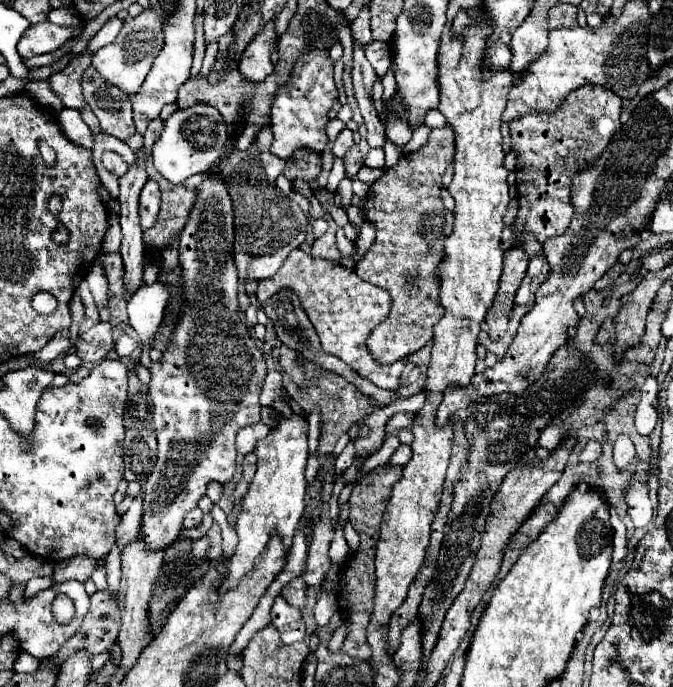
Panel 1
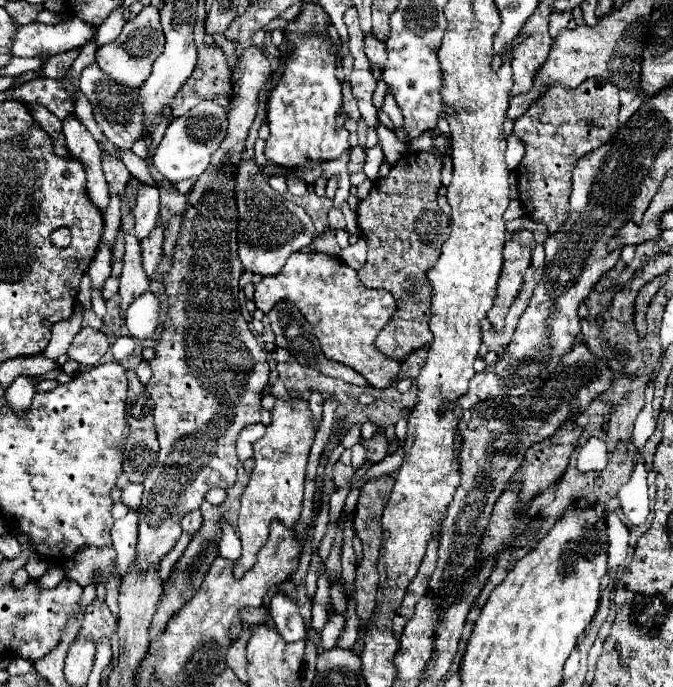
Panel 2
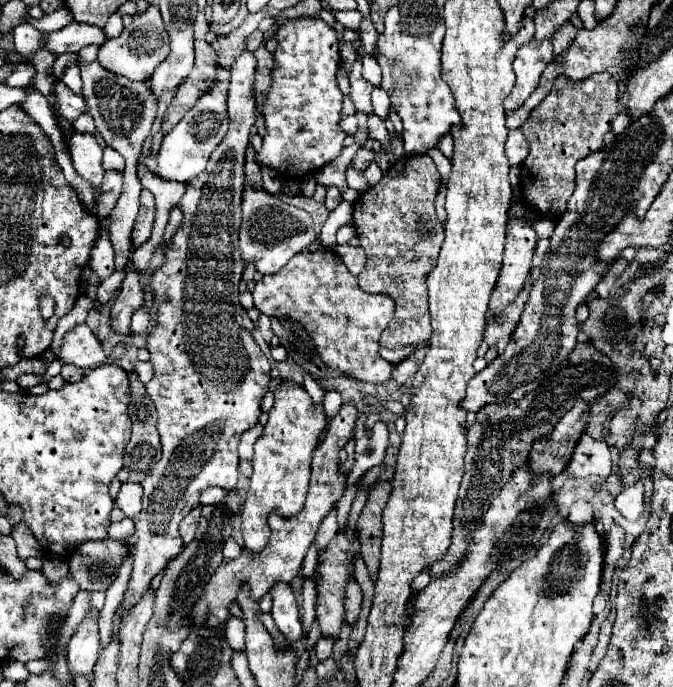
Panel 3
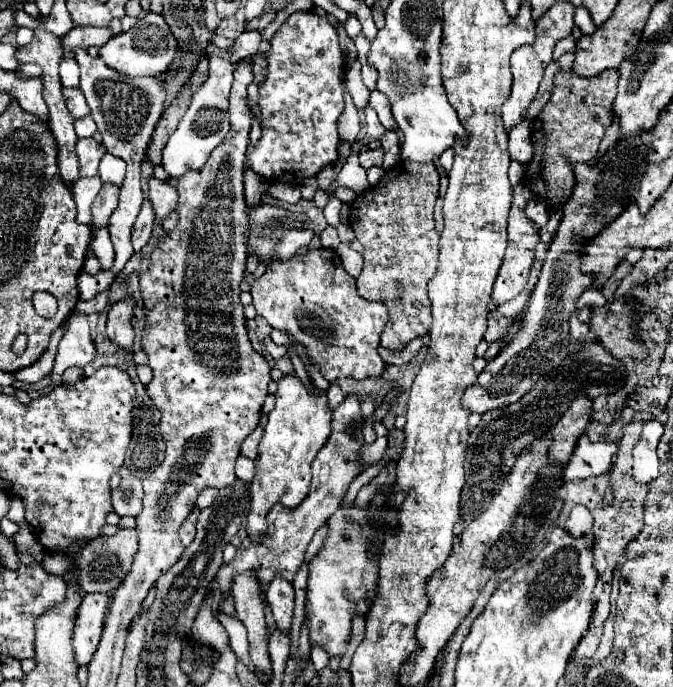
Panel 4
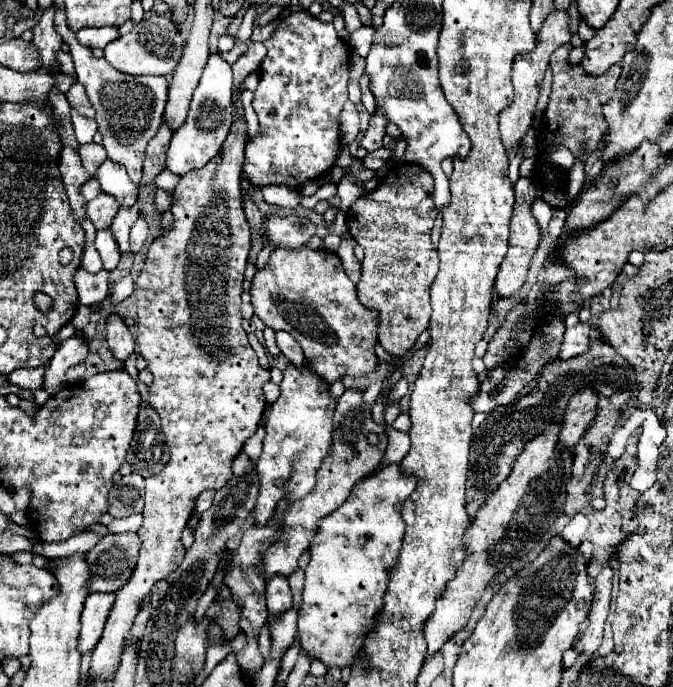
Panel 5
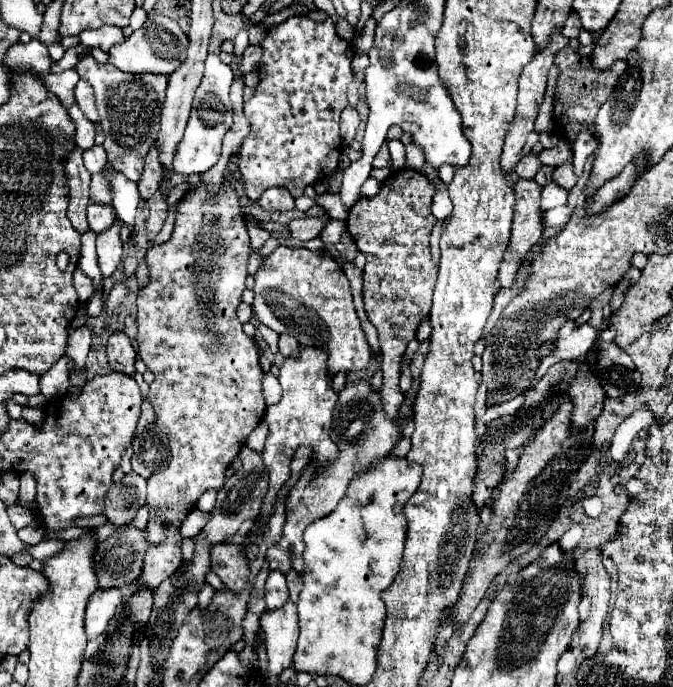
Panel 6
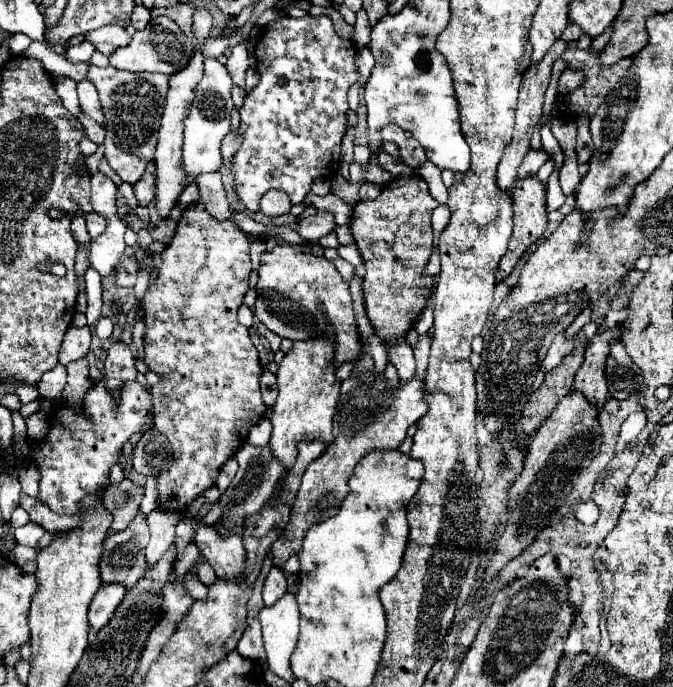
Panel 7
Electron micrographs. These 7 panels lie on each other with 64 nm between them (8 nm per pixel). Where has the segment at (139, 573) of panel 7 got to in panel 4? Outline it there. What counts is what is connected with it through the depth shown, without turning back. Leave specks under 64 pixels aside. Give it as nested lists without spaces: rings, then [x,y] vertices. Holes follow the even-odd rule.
[[[120,530],[112,536],[98,536],[94,538],[76,558],[74,566],[80,570],[78,582],[82,586],[82,592],[112,592],[116,590],[126,574],[130,572],[134,554],[138,548],[138,538],[136,530]]]

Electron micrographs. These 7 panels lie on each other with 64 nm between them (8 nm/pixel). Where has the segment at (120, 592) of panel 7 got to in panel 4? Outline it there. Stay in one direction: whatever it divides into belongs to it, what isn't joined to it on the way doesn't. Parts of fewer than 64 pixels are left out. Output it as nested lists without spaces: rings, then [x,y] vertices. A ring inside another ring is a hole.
[[[84,594],[78,610],[78,620],[74,628],[74,652],[80,666],[90,664],[104,626],[104,616],[108,608],[108,594]]]

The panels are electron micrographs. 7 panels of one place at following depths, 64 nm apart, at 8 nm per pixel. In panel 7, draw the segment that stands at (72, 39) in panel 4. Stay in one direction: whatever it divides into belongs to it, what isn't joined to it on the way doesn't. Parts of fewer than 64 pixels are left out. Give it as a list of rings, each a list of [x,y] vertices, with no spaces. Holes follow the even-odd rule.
[[[102,26],[90,34],[86,34],[86,40],[90,40],[96,50],[100,50],[104,56],[110,56],[116,48],[130,44],[130,34],[122,26]]]

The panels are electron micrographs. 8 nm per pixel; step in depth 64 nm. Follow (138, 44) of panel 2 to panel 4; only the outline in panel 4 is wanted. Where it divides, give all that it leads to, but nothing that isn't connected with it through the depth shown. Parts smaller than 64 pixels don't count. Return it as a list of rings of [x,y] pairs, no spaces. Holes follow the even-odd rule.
[[[148,12],[144,18],[138,20],[138,24],[134,28],[130,28],[128,32],[122,32],[118,36],[112,36],[100,48],[100,58],[120,74],[158,76],[158,74],[162,74],[162,70],[170,68],[170,64],[176,58],[176,52],[178,52],[178,40],[170,32],[164,16]]]

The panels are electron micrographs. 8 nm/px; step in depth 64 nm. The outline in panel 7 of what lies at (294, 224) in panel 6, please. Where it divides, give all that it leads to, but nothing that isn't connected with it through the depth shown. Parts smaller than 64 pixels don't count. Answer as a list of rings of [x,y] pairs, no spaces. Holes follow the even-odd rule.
[[[318,210],[314,216],[308,216],[306,220],[300,220],[298,234],[300,234],[302,238],[306,238],[308,242],[316,242],[316,240],[320,240],[322,236],[330,234],[334,228],[336,228],[334,214],[324,212],[324,210]]]

